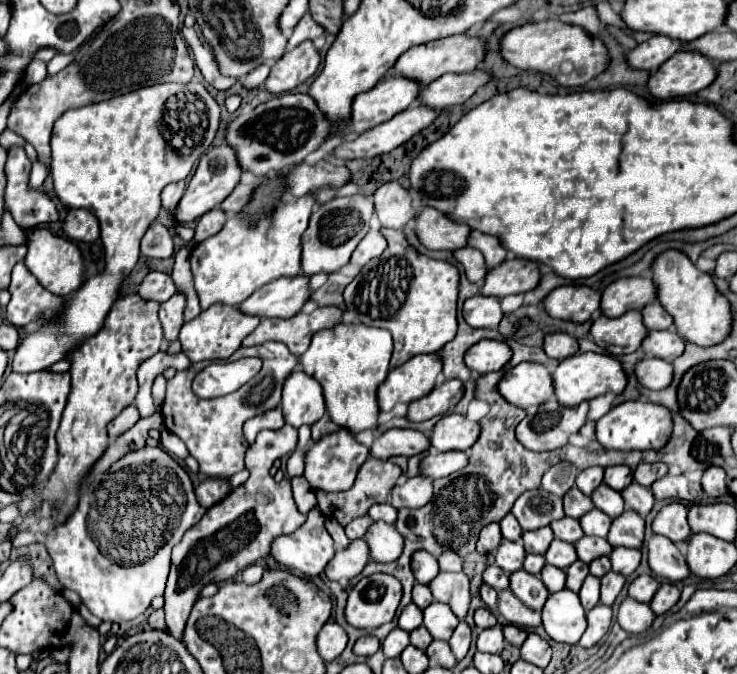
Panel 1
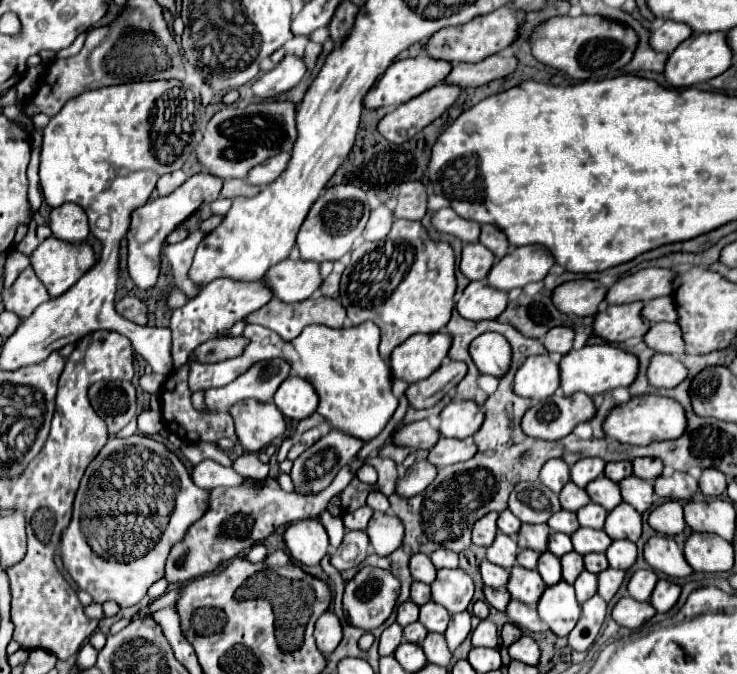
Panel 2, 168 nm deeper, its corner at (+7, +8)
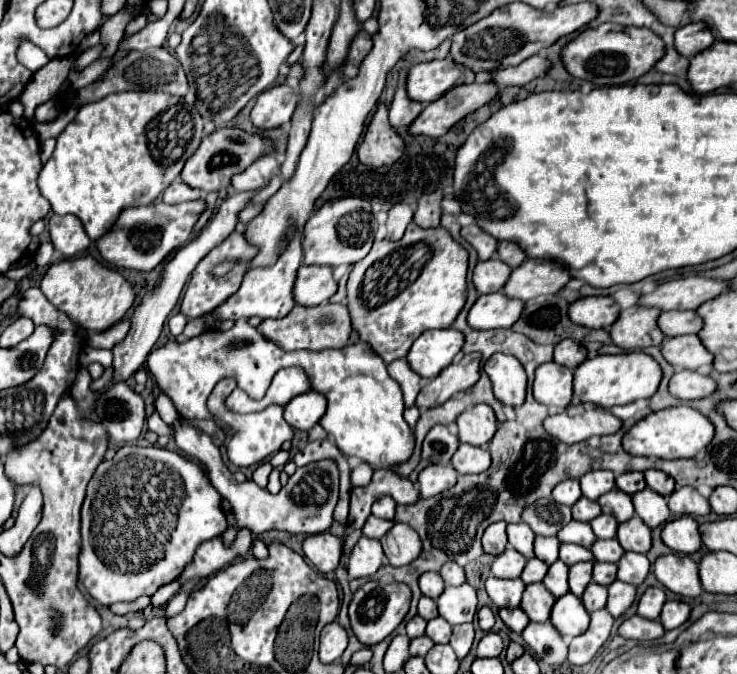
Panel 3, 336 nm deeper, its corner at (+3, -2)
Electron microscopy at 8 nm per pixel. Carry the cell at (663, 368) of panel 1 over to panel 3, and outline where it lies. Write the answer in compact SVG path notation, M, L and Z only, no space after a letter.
M678 370L670 380L670 394L680 400L700 400L708 398L718 390L718 384L700 372Z

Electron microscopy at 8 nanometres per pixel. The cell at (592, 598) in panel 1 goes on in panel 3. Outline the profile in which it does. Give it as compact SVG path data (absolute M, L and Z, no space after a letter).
M590 582L586 592L584 592L584 596L582 596L582 602L584 602L588 612L602 610L606 606L606 600L608 600L608 588L600 586L596 582Z

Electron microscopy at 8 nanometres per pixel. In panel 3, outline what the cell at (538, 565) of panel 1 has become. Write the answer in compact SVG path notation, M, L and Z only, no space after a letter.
M532 558L532 560L528 560L528 564L526 564L520 578L524 580L524 584L534 584L534 582L542 582L546 572L548 572L548 566L542 560Z

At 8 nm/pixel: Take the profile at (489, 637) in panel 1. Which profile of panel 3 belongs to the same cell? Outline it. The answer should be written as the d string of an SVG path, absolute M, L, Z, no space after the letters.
M486 632L486 636L478 644L478 657L496 658L500 656L502 648L504 648L502 638L498 634L494 634L494 632Z

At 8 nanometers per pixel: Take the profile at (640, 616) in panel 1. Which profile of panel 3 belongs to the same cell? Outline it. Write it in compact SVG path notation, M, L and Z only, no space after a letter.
M632 616L628 618L626 622L622 622L618 634L622 638L630 638L630 640L640 640L640 642L646 642L646 640L656 640L660 636L664 636L664 628L662 624L656 620L656 622L648 622L648 620L642 620L638 616Z

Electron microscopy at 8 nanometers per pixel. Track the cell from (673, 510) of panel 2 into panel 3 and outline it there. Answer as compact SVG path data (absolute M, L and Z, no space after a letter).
M688 516L668 522L662 530L662 540L676 554L694 554L702 548L698 522Z

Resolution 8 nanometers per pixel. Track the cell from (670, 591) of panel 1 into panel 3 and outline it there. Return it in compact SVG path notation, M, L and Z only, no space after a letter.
M668 600L664 604L664 610L662 610L662 626L666 630L674 630L678 626L682 626L686 620L690 618L690 606L686 602L678 602L678 600Z

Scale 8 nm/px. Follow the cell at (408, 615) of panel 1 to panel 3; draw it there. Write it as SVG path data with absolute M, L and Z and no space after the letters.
M414 616L414 618L406 624L406 632L408 632L410 638L418 638L418 636L422 636L424 630L426 630L426 620L420 618L420 616Z

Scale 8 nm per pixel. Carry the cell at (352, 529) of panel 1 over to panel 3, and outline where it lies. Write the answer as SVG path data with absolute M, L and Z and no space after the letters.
M370 516L368 522L364 524L362 532L368 536L368 538L382 538L390 528L394 526L392 520L382 520L382 518L376 518L376 516Z

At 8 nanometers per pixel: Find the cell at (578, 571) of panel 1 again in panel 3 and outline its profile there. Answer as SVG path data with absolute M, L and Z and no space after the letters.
M580 562L570 566L570 592L574 596L582 596L586 586L592 582L592 562Z

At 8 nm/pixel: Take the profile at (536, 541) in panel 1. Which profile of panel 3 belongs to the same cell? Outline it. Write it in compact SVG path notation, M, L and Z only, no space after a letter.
M538 536L538 538L536 538L536 544L534 544L536 558L540 558L542 562L546 562L548 566L558 560L558 548L560 548L560 540L558 540L558 538Z

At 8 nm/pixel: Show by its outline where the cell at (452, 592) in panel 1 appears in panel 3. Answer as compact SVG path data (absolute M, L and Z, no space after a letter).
M470 584L446 586L446 590L436 600L438 612L452 626L472 622L476 616L476 590Z

